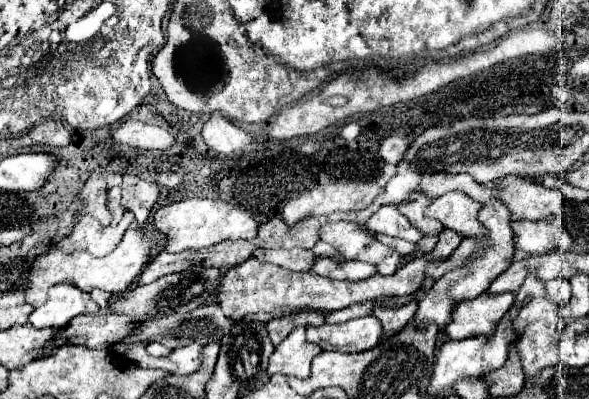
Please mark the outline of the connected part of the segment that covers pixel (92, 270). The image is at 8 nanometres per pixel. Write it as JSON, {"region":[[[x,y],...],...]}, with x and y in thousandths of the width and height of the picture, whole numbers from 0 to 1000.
{"region":[[[217,571],[207,607],[197,617],[197,627],[190,627],[183,642],[163,647],[156,637],[149,637],[146,627],[126,627],[126,632],[112,632],[105,622],[88,617],[81,627],[81,637],[68,642],[58,657],[58,692],[54,692],[54,722],[44,732],[44,757],[54,767],[68,767],[68,742],[92,712],[122,712],[132,717],[139,732],[153,732],[160,722],[180,727],[180,732],[211,732],[228,702],[231,692],[238,692],[238,682],[244,677],[244,667],[255,657],[261,627],[268,622],[272,602],[234,576],[234,571]]]}

